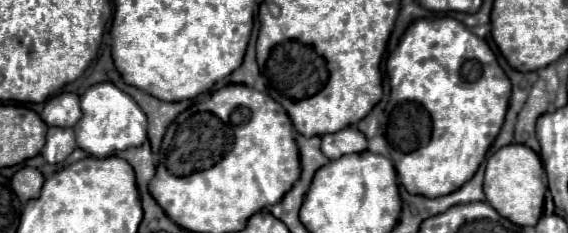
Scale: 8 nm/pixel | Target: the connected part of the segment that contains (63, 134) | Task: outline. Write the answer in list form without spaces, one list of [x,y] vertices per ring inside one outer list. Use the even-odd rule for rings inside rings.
[[[49,127],[47,131],[47,141],[41,151],[47,163],[61,163],[65,161],[71,151],[77,147],[75,143],[75,133],[69,127]]]

